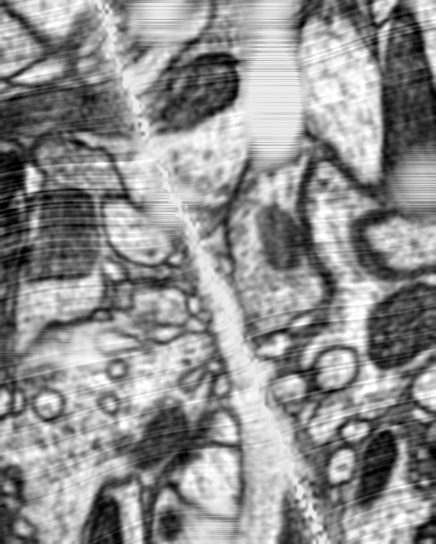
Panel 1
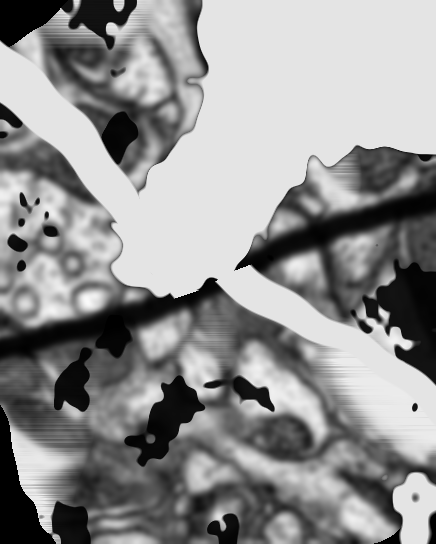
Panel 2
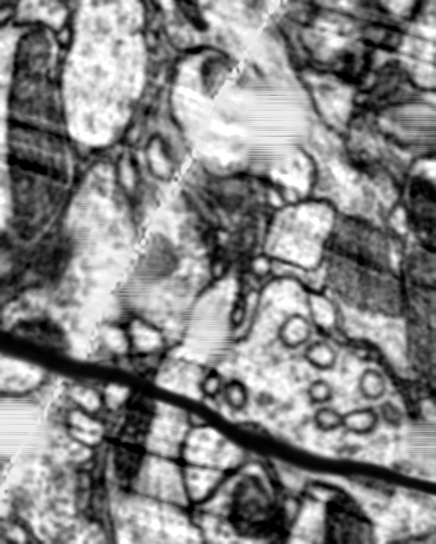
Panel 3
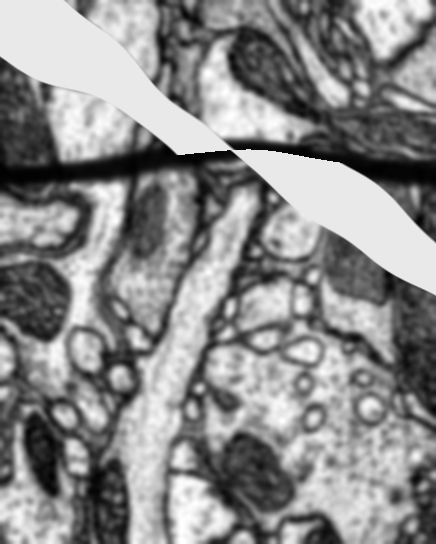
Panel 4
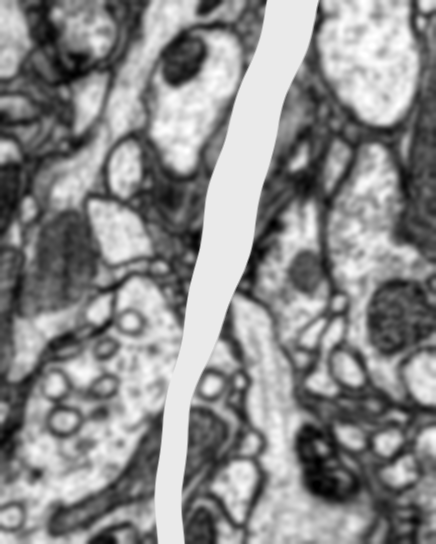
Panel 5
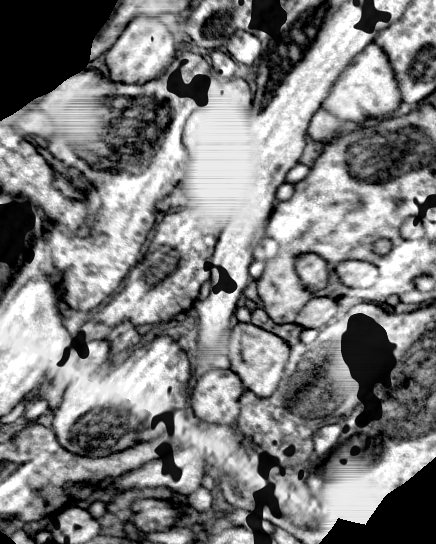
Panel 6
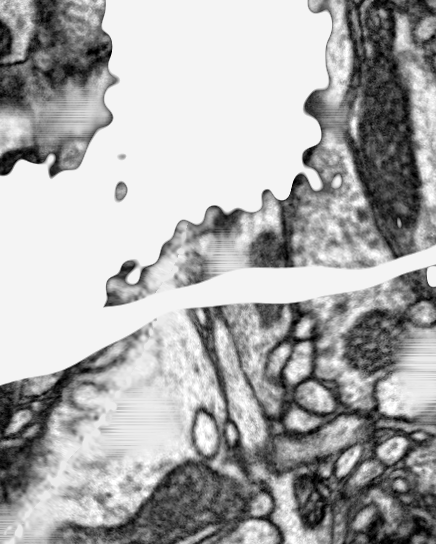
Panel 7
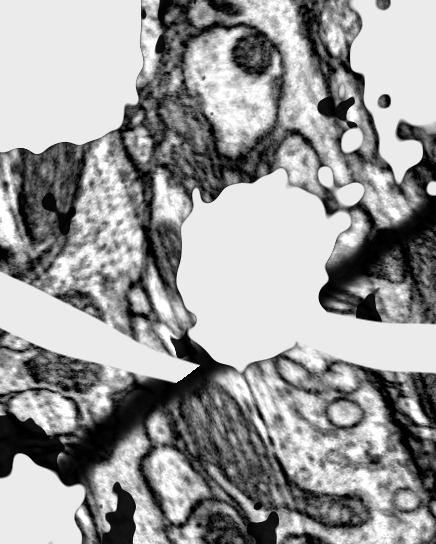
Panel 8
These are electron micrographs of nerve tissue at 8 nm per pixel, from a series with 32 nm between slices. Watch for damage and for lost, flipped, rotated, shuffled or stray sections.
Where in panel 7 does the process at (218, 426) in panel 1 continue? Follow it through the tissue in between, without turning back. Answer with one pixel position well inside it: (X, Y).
(262, 505)

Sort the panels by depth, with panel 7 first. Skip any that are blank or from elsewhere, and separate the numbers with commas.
7, 8, 5, 3, 2, 6, 4, 1

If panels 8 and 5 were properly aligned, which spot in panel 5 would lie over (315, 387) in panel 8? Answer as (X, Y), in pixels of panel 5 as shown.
(83, 397)

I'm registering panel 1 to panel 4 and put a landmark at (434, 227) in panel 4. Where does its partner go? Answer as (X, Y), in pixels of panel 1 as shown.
(10, 254)

